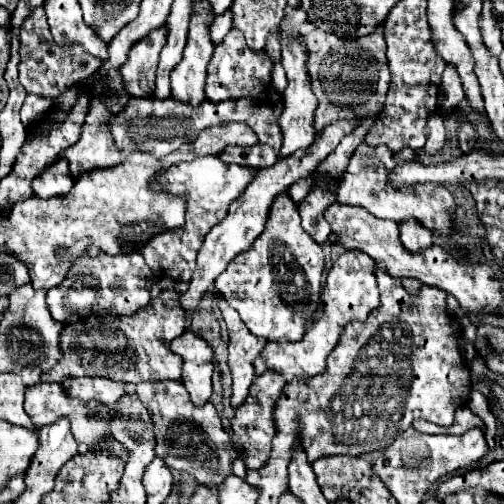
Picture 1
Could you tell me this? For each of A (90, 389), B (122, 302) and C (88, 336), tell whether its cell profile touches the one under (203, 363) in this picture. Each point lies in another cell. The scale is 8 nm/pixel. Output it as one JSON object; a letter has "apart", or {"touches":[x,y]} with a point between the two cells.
{"A":"apart","B":"apart","C":{"touches":[177,353]}}

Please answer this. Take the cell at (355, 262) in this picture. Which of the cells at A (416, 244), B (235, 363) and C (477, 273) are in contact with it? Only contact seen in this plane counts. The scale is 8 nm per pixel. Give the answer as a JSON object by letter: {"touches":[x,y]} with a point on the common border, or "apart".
{"A":"apart","B":{"touches":[256,358]},"C":{"touches":[364,253]}}

